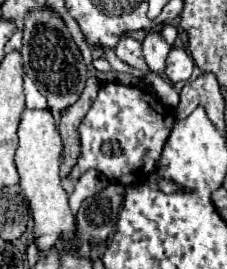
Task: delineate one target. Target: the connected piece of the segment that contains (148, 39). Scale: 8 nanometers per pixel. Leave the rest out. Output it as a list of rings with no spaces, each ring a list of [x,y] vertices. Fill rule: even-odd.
[[[148,32],[142,40],[142,48],[144,48],[144,60],[148,64],[150,70],[154,72],[164,72],[164,64],[166,64],[166,56],[170,52],[170,44],[162,38],[160,32]]]

